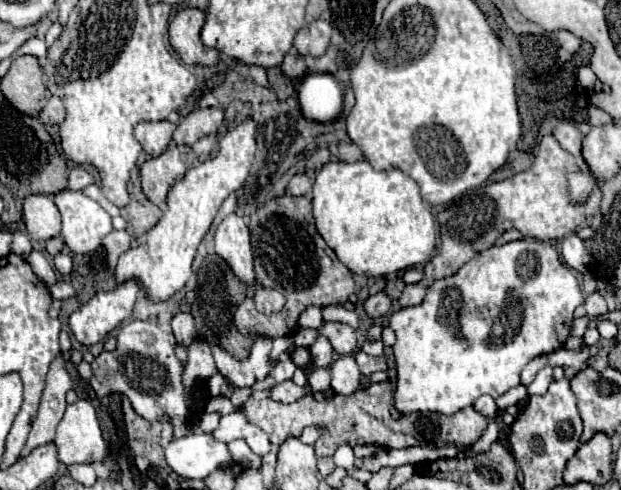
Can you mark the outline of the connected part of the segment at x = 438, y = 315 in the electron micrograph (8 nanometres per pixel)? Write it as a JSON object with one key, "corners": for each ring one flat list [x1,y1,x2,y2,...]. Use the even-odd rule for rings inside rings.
{"corners":[[524,238,478,252,454,276,436,280,428,288,420,306,400,308,390,316,390,328,396,332,396,410,404,416,414,412,454,414,472,406,482,394,500,398,504,392,520,384,520,372,528,360,550,354,566,344,572,312,582,302,584,294,580,292,578,280,572,270,562,264,560,254,548,242]]}

